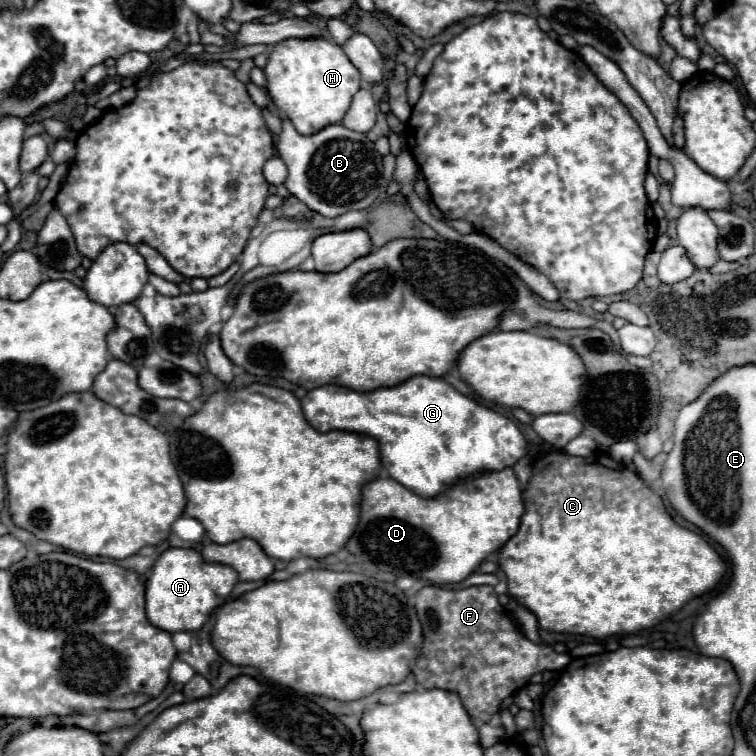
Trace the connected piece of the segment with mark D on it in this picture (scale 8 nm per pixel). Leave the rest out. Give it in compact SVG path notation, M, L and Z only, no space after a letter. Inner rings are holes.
M511 468L479 472L455 482L435 498L423 498L393 478L375 478L361 488L361 514L347 550L395 576L409 574L435 584L465 580L517 530L523 516L521 488ZM437 536L437 562L435 538Z

